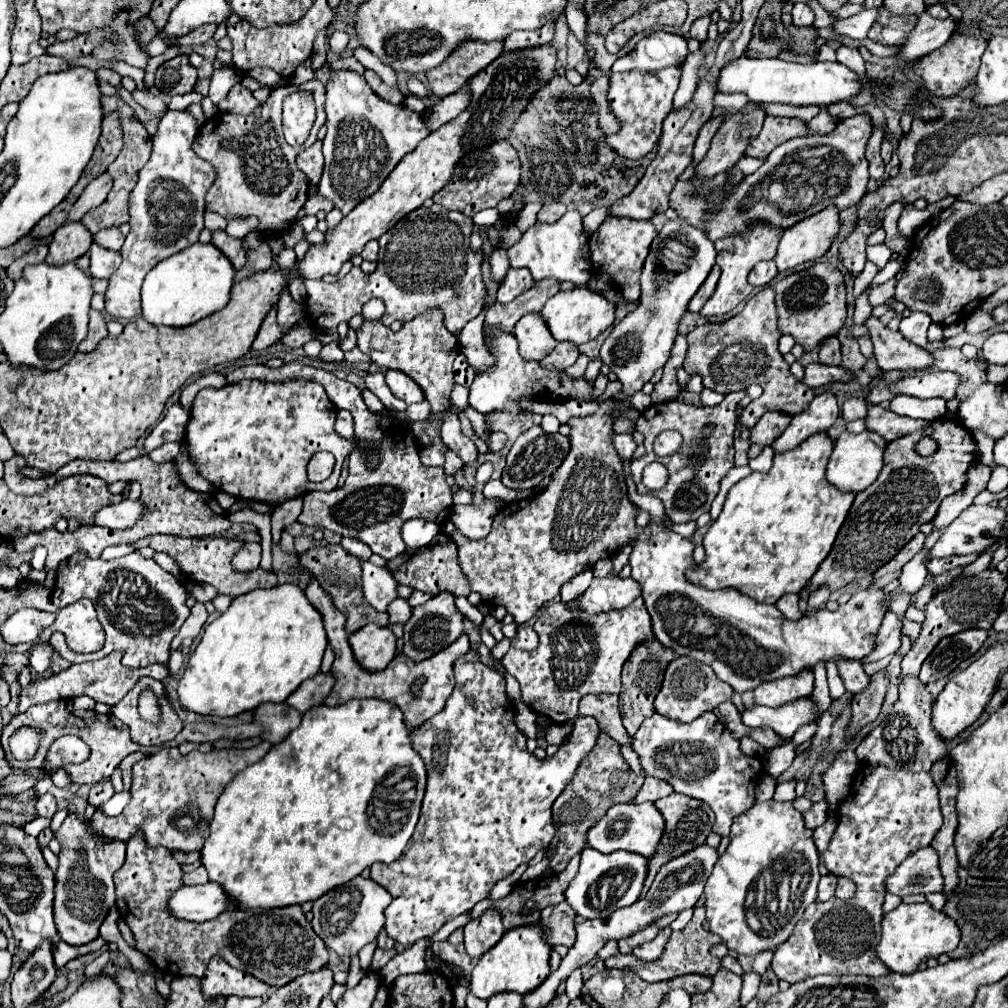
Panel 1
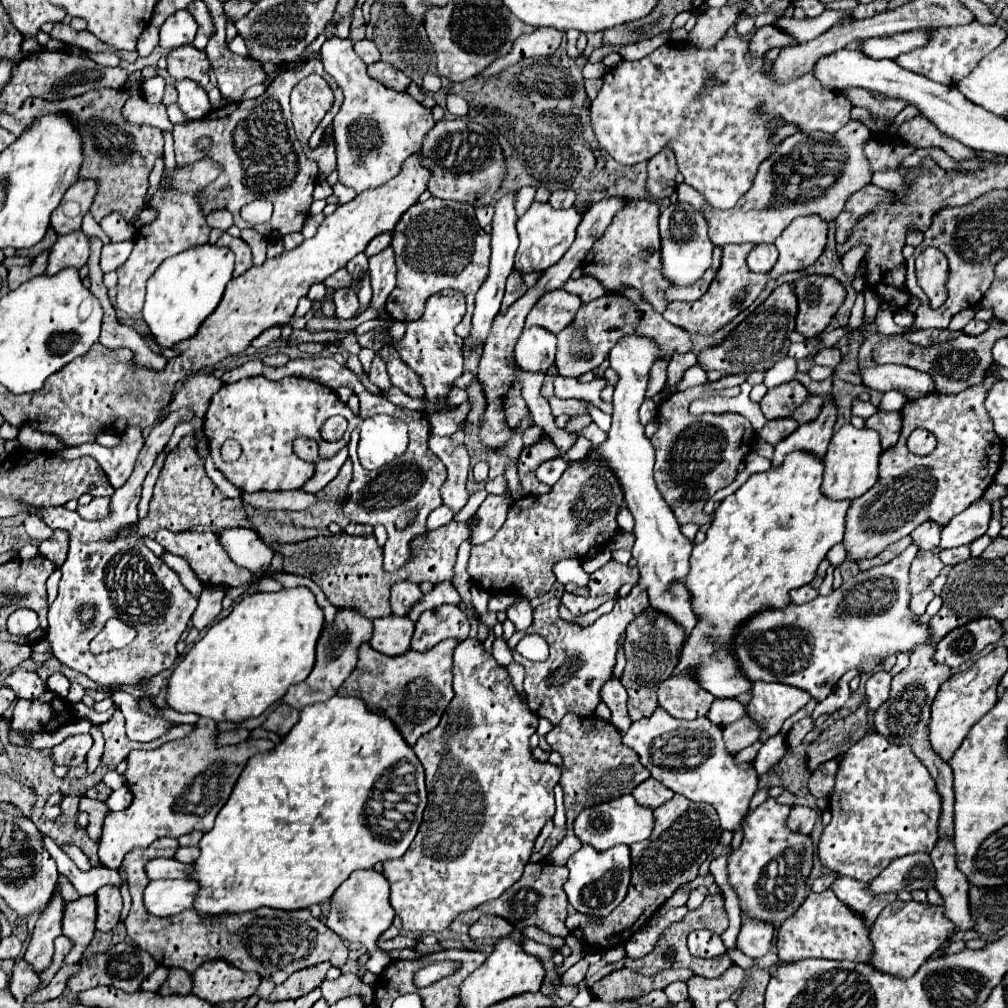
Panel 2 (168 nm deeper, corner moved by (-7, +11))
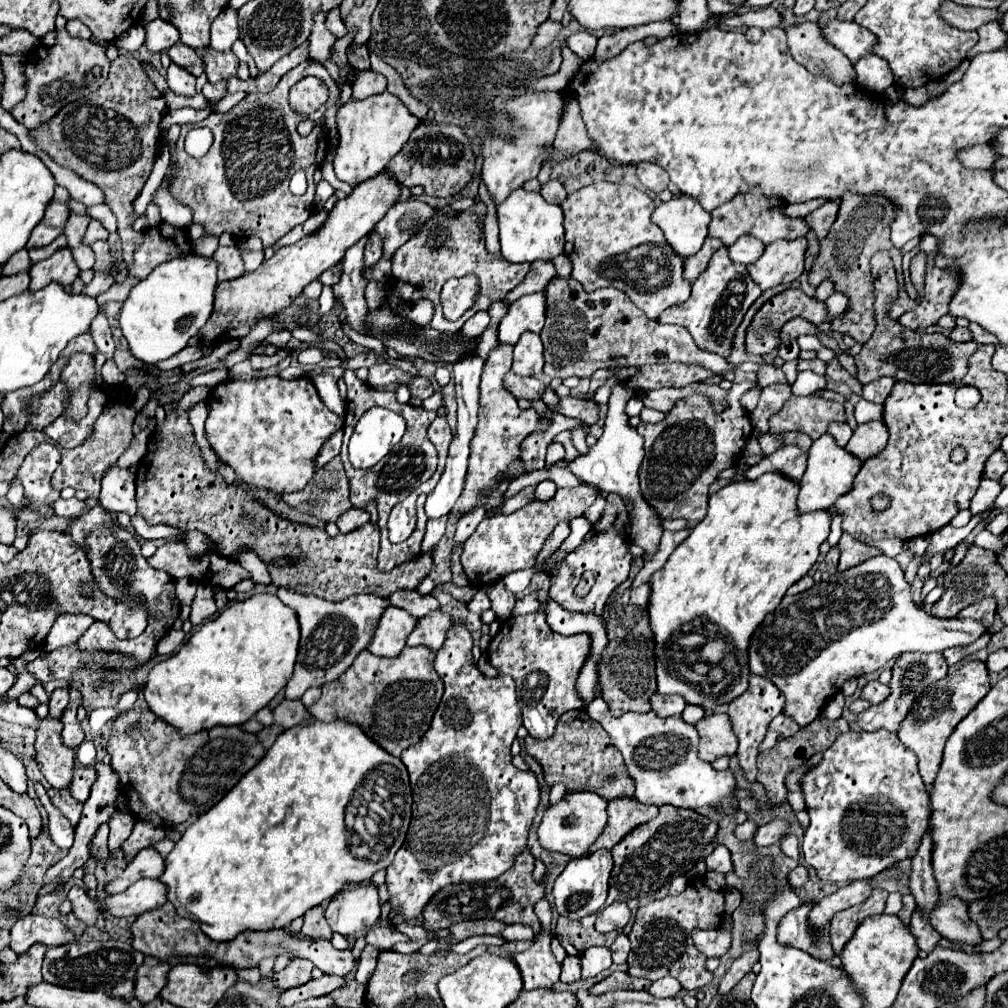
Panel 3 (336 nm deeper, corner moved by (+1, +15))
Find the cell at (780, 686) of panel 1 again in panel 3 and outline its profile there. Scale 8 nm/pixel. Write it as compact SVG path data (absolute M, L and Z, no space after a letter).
M751 674L751 678L749 678L747 692L743 692L739 698L735 698L729 704L727 716L731 720L735 736L739 740L739 748L737 748L735 756L739 758L739 766L741 766L741 770L743 770L743 774L749 782L755 782L755 776L757 776L757 766L755 766L755 760L757 760L757 754L759 754L757 748L759 748L761 740L765 738L769 722L783 710L783 704L785 704L783 694L775 688L775 684L771 684L767 678L755 676L755 674Z

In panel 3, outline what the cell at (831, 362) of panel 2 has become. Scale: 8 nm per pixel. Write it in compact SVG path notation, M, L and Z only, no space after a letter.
M815 358L815 360L799 360L797 370L799 370L799 372L801 372L801 370L811 370L811 372L823 376L823 374L825 374L825 362L821 362L819 358Z

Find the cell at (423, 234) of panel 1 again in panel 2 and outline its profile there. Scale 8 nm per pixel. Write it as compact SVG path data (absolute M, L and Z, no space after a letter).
M439 198L413 204L393 230L393 250L397 258L396 294L387 301L387 313L395 321L417 320L431 294L443 288L455 288L463 292L467 300L467 312L457 326L457 336L467 338L473 298L487 278L491 254L491 236L477 224L475 208L467 202L447 202Z

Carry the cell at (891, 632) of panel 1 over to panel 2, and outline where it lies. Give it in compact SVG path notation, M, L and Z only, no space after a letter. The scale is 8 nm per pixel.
M927 588L927 590L919 592L919 594L911 594L911 612L923 614L923 612L925 612L925 608L927 608L927 604L931 602L931 598L933 598L933 596L935 596L935 594L933 594L933 590L931 590L931 588Z

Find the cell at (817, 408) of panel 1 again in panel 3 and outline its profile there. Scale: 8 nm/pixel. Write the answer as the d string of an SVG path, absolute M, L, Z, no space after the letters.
M783 446L771 456L765 456L759 464L751 466L745 472L745 480L755 480L765 472L779 472L781 476L799 482L805 472L805 466L807 466L807 452L799 450L797 446Z

